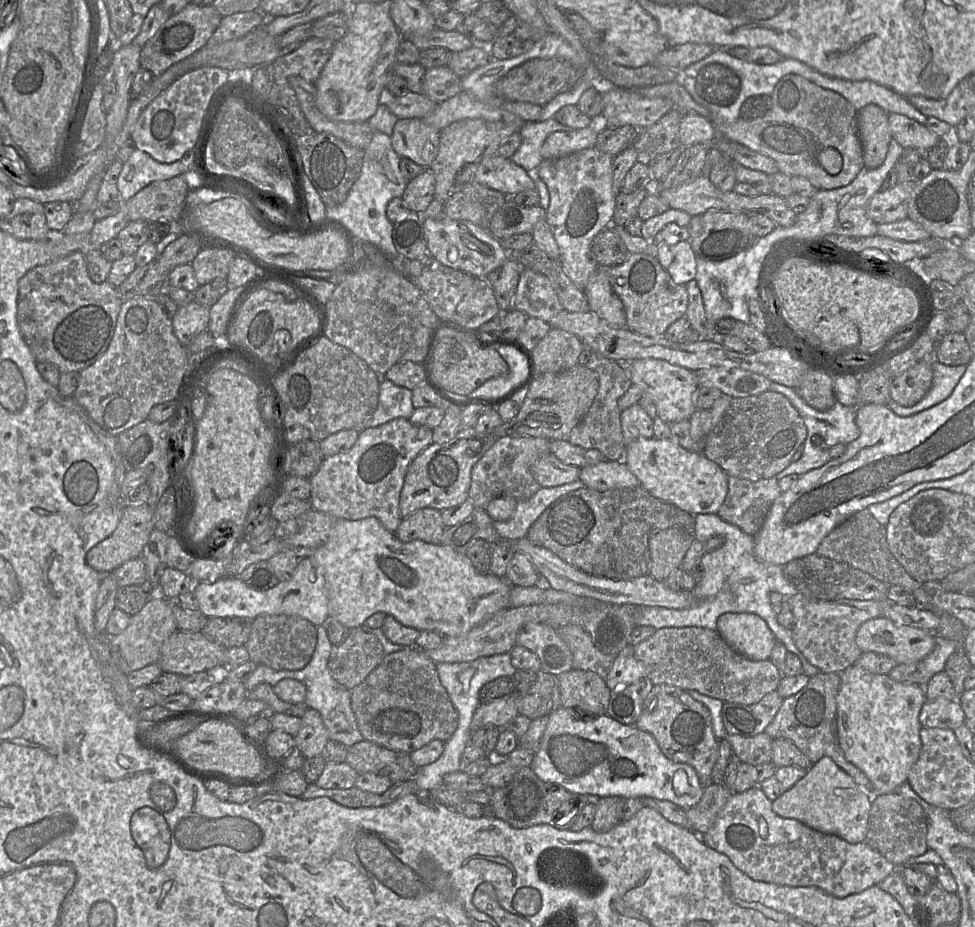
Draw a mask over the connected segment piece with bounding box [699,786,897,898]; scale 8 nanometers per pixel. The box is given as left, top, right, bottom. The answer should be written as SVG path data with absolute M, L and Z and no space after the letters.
M759 786L743 793L732 793L712 828L699 836L707 846L726 855L753 880L785 886L815 886L838 898L878 885L897 870L894 864L865 842L851 844L836 835L818 832L796 819L778 816L772 809L772 801Z

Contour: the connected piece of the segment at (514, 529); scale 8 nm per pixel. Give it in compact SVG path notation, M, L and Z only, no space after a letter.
M580 481L556 487L541 487L531 498L517 501L512 516L505 521L494 521L500 541L516 541L526 538L530 526L561 496L585 487Z

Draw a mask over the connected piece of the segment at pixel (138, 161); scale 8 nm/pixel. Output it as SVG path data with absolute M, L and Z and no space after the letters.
M136 149L123 164L118 176L117 187L121 200L128 201L151 182L167 180L188 170L180 160L162 163L153 159L148 153Z

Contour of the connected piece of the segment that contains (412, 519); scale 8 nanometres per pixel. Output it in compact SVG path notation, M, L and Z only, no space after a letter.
M422 508L402 519L395 535L402 542L422 540L431 544L441 544L445 530L441 511Z

